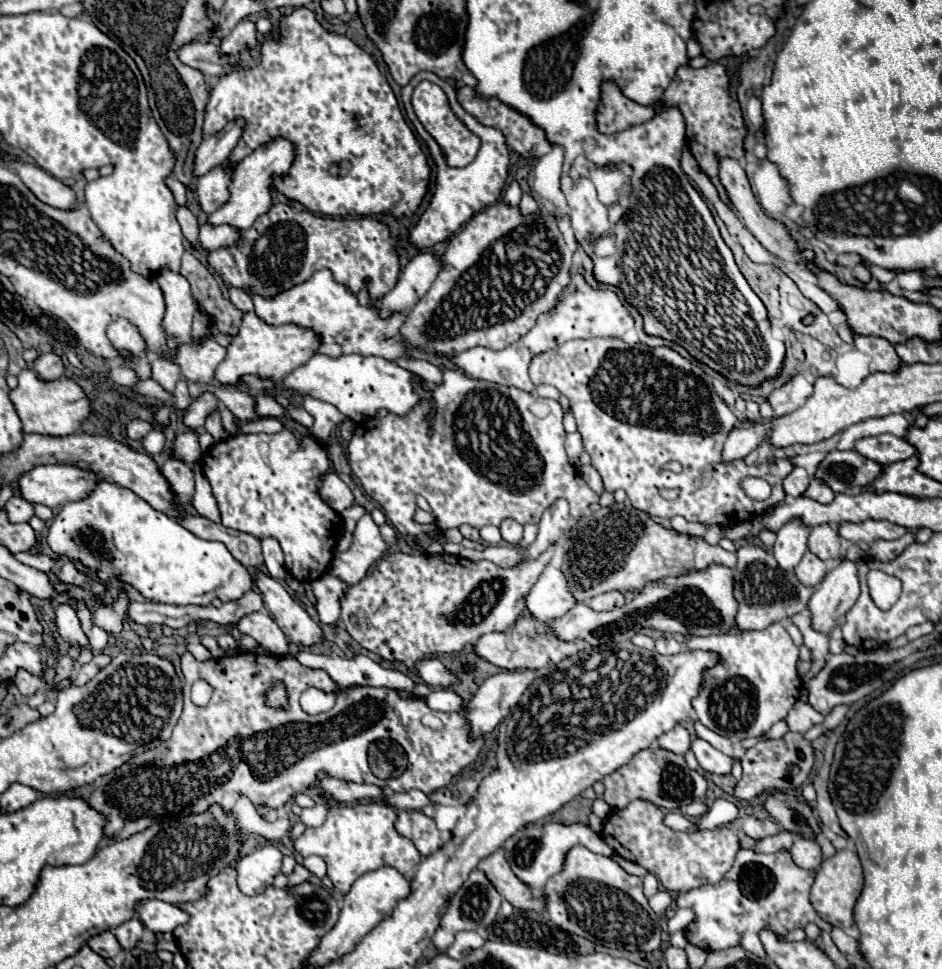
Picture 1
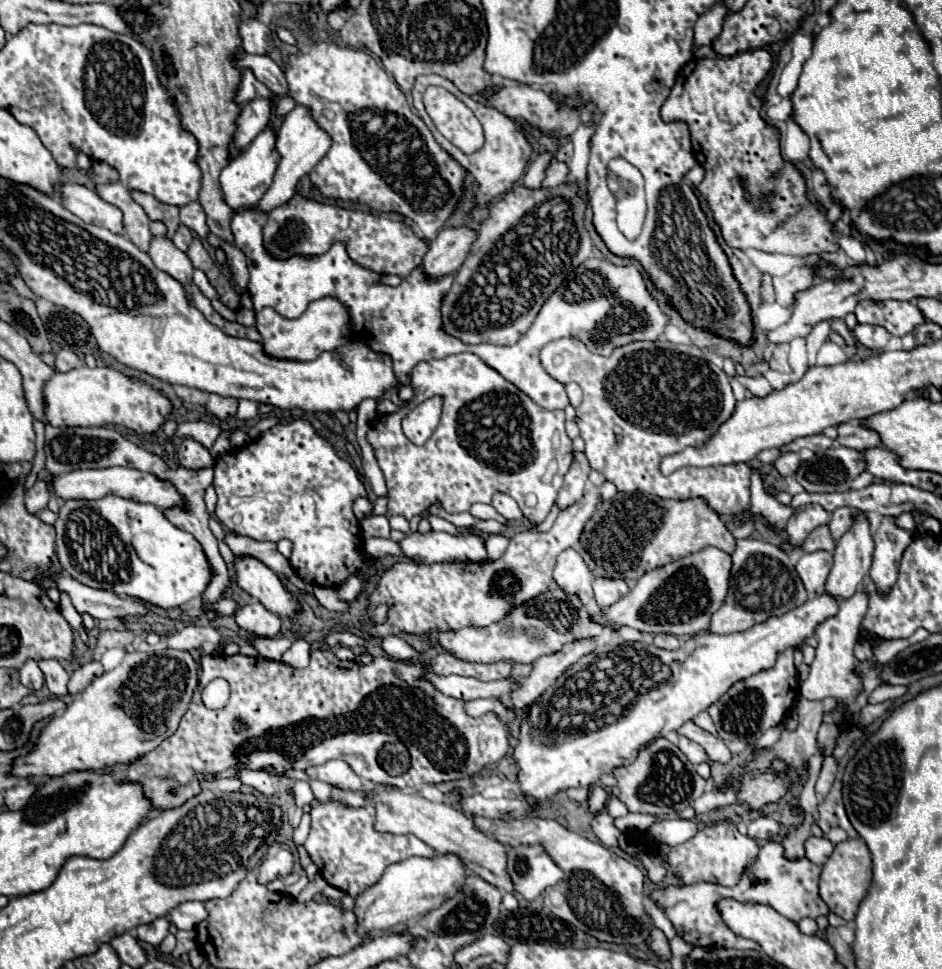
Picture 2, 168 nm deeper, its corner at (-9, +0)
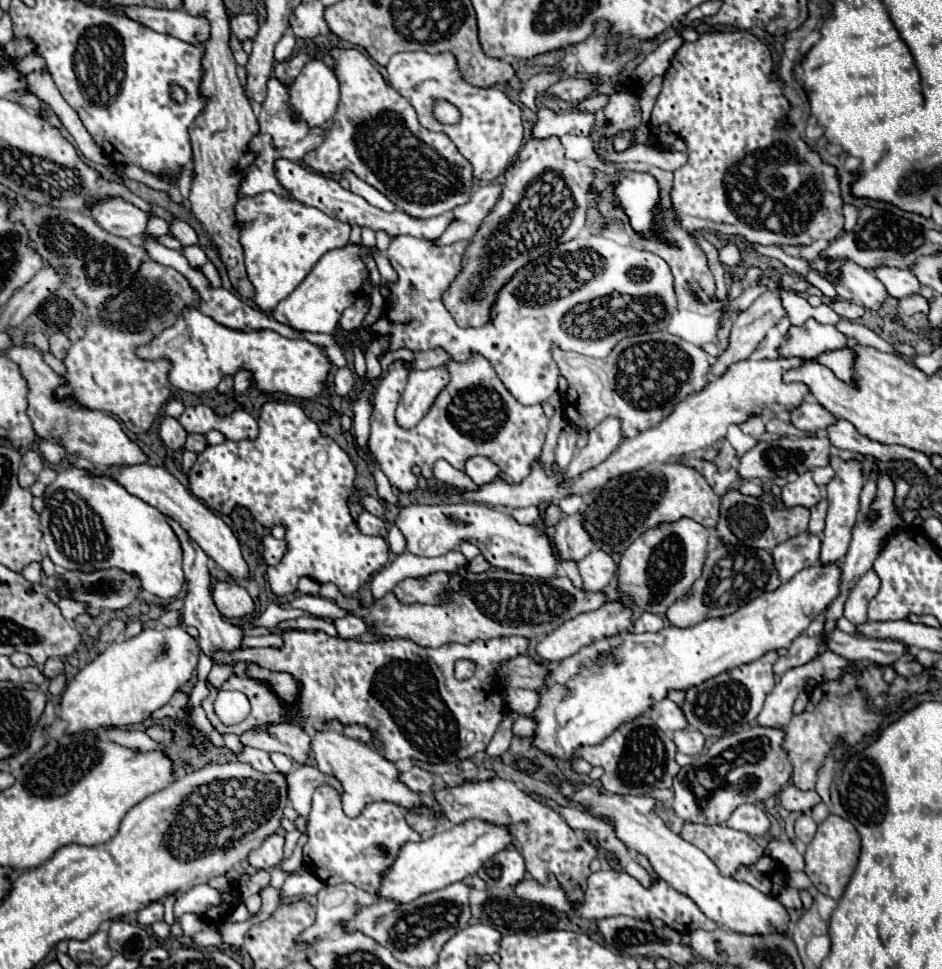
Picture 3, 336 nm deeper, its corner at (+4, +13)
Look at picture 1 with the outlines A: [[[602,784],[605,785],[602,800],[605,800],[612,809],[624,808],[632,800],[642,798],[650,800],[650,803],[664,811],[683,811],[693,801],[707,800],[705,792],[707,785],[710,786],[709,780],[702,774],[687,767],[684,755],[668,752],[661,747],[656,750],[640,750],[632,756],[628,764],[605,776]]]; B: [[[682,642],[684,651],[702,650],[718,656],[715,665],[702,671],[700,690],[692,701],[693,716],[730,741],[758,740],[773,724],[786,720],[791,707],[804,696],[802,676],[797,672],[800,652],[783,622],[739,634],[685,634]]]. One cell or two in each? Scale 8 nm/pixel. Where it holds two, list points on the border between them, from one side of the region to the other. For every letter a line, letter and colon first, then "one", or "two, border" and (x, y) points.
A: one
B: one

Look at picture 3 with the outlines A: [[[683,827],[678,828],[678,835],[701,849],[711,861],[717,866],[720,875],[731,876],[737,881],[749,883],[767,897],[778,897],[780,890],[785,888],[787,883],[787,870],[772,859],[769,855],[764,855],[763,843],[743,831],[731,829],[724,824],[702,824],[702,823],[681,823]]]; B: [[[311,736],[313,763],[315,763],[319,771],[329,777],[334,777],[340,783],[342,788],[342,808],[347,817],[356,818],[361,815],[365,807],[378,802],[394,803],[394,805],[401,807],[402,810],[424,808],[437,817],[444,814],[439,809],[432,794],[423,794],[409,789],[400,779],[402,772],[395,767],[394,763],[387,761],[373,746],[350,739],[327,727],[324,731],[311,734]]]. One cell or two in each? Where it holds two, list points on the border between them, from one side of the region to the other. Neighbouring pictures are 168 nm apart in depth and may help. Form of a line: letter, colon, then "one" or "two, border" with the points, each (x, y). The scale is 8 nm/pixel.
A: two, border (763, 855), (753, 863), (742, 864), (730, 875)
B: one

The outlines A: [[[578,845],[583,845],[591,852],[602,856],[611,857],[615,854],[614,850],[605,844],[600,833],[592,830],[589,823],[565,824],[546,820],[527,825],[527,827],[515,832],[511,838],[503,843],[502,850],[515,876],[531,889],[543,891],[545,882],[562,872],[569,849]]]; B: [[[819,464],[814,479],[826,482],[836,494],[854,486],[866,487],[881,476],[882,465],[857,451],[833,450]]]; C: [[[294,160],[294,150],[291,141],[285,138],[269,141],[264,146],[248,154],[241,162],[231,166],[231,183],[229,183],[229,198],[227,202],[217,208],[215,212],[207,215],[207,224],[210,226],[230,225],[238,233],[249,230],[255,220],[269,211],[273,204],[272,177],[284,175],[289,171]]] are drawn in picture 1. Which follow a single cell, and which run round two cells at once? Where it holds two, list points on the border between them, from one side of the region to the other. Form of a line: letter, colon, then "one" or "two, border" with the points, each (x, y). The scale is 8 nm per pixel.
A: one
B: one
C: one

